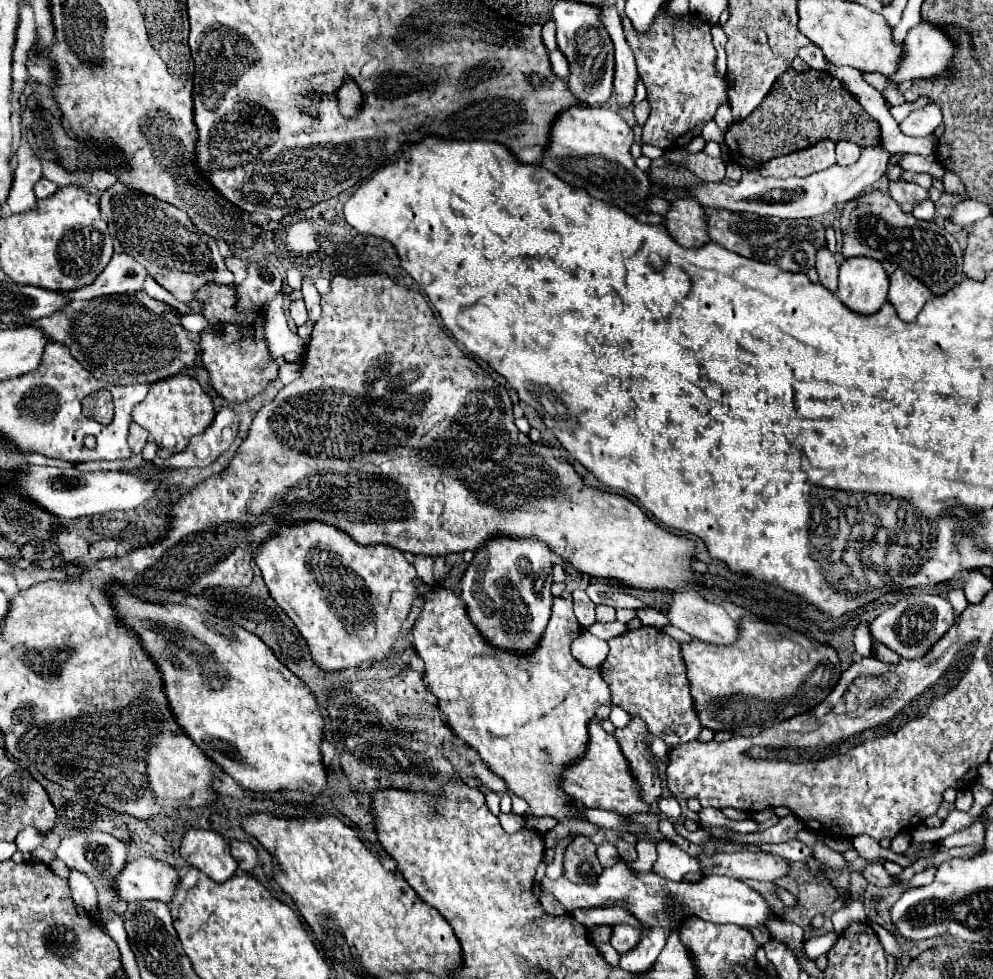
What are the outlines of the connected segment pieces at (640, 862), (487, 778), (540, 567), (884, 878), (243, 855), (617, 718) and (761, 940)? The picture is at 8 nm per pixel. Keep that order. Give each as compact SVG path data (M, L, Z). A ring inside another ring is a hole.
M640 839L636 843L636 851L638 851L638 859L630 861L628 867L636 867L636 871L650 871L654 861L656 861L654 843L650 839Z
M474 759L472 763L470 763L470 767L472 767L472 771L474 771L474 775L490 789L490 791L496 791L496 793L502 793L502 791L508 791L506 789L506 785L504 785L504 781L502 779L498 779L488 767L484 767L484 763L480 761L480 759Z
M494 537L476 551L460 585L466 613L480 635L496 649L532 653L552 613L552 553L534 539Z
M870 861L870 863L866 863L866 865L862 867L862 875L864 875L864 879L866 879L868 883L874 883L874 885L878 885L878 887L888 887L888 885L894 885L894 883L896 883L896 879L884 871L884 867L882 867L880 861Z
M232 841L230 851L232 851L232 855L236 857L238 867L240 867L244 873L250 875L252 869L256 867L256 863L258 863L258 853L256 853L256 849L254 849L248 841Z
M612 707L612 711L610 711L610 721L614 723L614 727L624 727L624 723L628 725L630 715L624 713L624 709L620 709L620 707Z
M746 927L746 931L752 933L754 941L756 941L760 947L764 947L764 945L770 941L770 933L768 933L766 927Z

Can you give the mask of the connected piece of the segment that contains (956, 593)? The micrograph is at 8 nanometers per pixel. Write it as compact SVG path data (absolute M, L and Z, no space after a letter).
M952 589L952 591L948 593L948 601L952 603L956 615L960 615L960 613L968 607L968 599L966 599L966 595L964 595L962 589Z

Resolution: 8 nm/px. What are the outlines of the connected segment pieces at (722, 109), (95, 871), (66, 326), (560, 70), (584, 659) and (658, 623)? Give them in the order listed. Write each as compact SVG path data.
M726 101L726 103L722 103L722 105L718 107L714 121L720 125L720 129L722 129L722 131L726 131L726 129L728 129L728 125L732 123L732 113L730 113L730 103L728 103L728 101Z
M78 831L78 833L66 835L60 841L60 847L56 849L56 857L60 861L64 861L70 869L84 871L96 883L98 893L100 893L100 909L114 909L118 913L126 911L128 903L116 899L116 895L110 889L110 885L114 883L116 875L122 871L124 861L126 861L126 845L122 841L118 841L116 837L102 833L102 831Z
M146 291L72 301L64 309L32 325L44 329L52 341L64 343L96 379L112 385L152 385L190 371L200 357L196 345L180 323L180 313L172 305L152 299Z
M554 49L550 53L550 63L552 63L552 71L556 71L558 77L566 79L566 75L568 75L568 59L560 57L560 51L558 49Z
M582 631L580 637L576 637L572 643L572 655L584 667L600 667L608 655L608 643L590 635L588 631Z
M640 609L638 611L638 619L644 623L644 625L650 625L650 627L656 627L656 629L662 629L662 627L668 627L668 617L656 609Z

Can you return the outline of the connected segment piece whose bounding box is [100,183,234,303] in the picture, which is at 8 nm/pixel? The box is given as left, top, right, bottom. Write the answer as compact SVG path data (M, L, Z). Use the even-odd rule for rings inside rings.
M114 183L100 193L100 211L108 221L110 235L114 235L124 247L124 251L138 259L156 279L156 283L170 291L178 301L192 301L194 293L200 287L234 283L234 275L226 267L216 241L196 229L190 217L174 205L158 201L140 191L132 191L122 183ZM162 209L172 211L170 215L156 215Z

